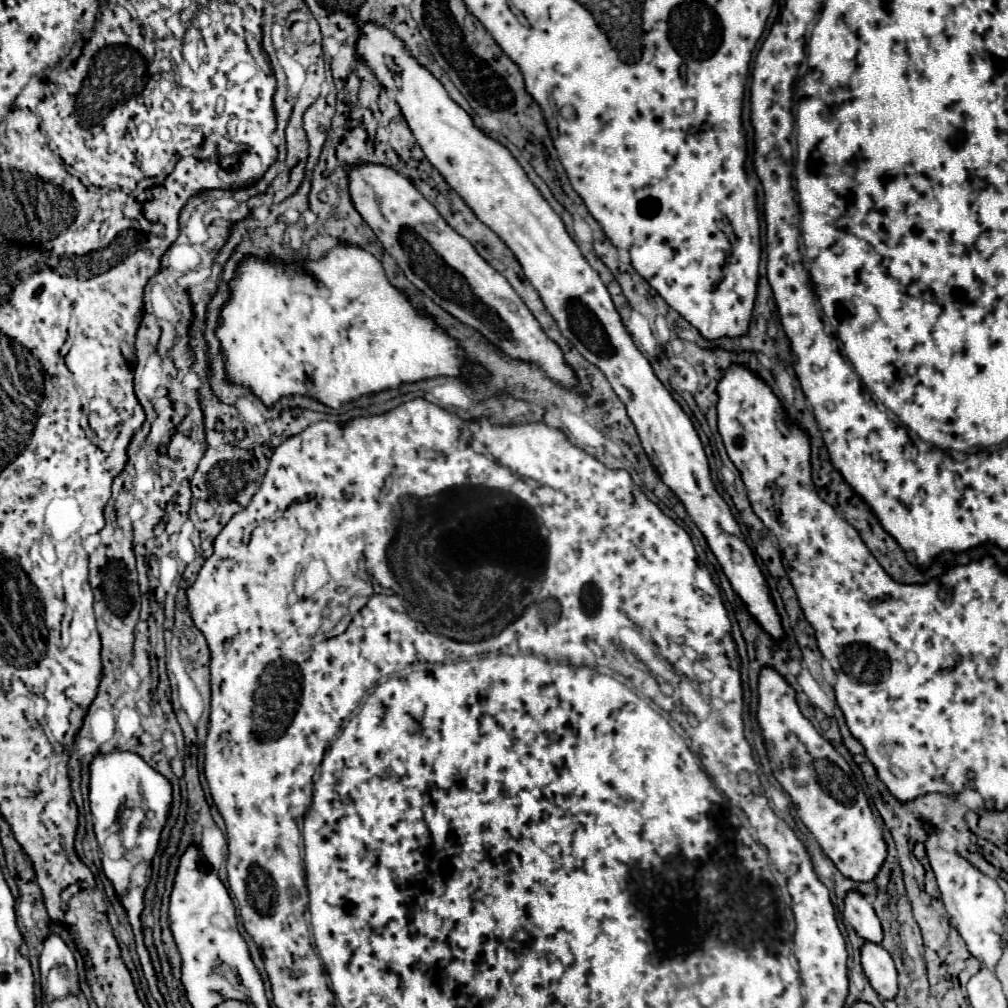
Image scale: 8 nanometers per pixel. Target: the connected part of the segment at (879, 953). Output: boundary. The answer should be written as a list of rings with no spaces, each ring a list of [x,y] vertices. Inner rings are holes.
[[[865,942],[861,948],[861,966],[881,998],[893,998],[897,994],[897,970],[883,946]]]

